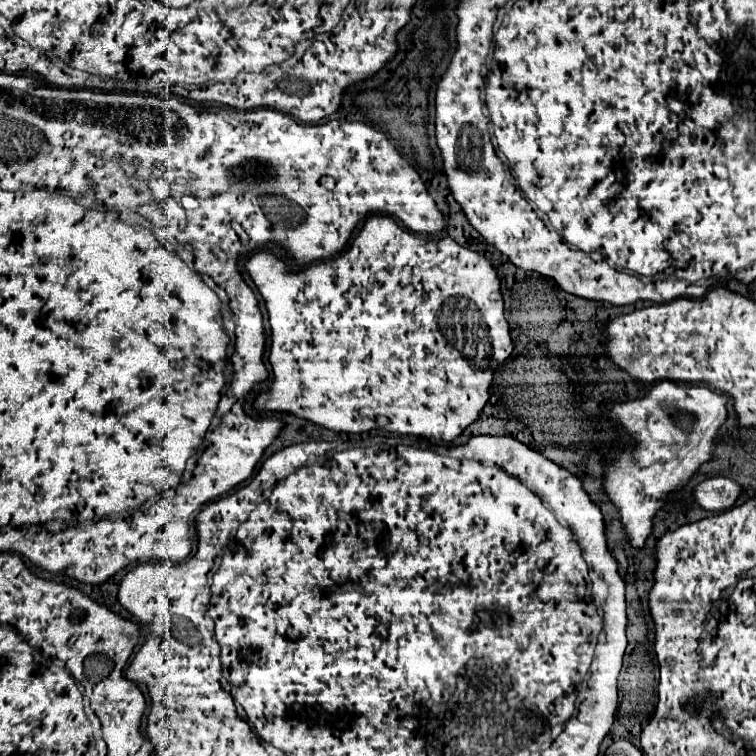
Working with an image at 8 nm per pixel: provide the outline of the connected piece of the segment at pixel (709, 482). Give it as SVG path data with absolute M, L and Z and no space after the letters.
M710 477L698 483L692 491L694 505L706 511L724 511L734 505L740 495L740 485L726 477Z

